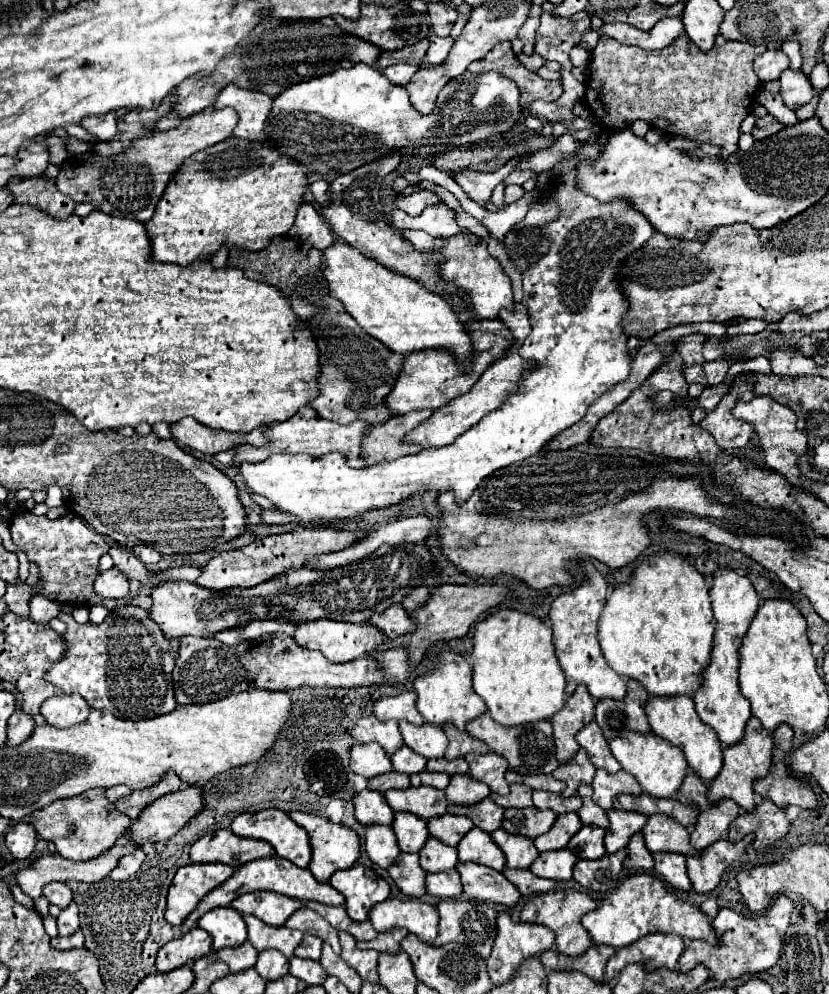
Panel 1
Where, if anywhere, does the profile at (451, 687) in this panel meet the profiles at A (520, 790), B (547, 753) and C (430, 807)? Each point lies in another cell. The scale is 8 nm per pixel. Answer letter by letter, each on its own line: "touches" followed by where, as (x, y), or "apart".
A: apart
B: touches (473, 719)
C: apart

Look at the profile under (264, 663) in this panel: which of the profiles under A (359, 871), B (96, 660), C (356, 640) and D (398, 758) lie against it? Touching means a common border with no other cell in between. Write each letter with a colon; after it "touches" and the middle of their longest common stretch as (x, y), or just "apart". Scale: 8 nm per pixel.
A: apart
B: touches (172, 671)
C: touches (324, 655)
D: apart

